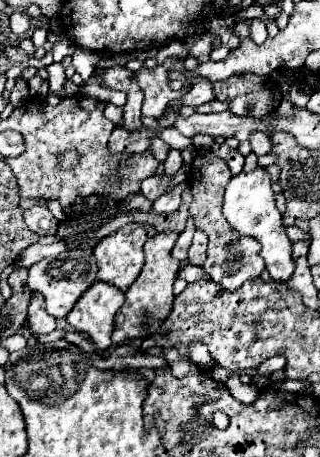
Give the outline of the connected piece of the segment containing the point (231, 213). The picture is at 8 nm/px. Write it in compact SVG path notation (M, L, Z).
M256 167L250 173L240 173L230 179L226 185L226 195L224 195L224 217L228 223L242 235L252 235L262 243L260 257L266 261L266 269L270 271L270 277L274 281L286 283L294 275L294 257L292 257L292 247L290 239L286 237L284 225L282 225L282 215L276 207L276 195L272 191L272 179L270 173L264 167Z

